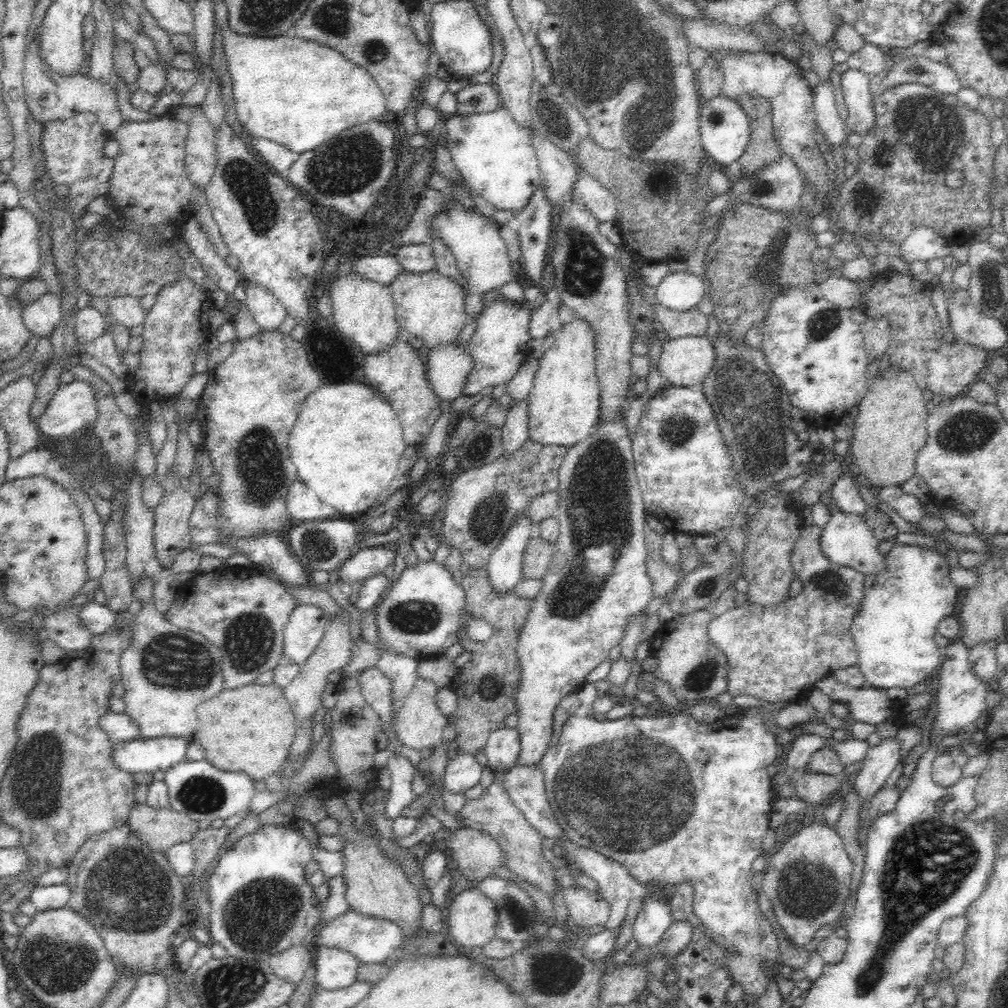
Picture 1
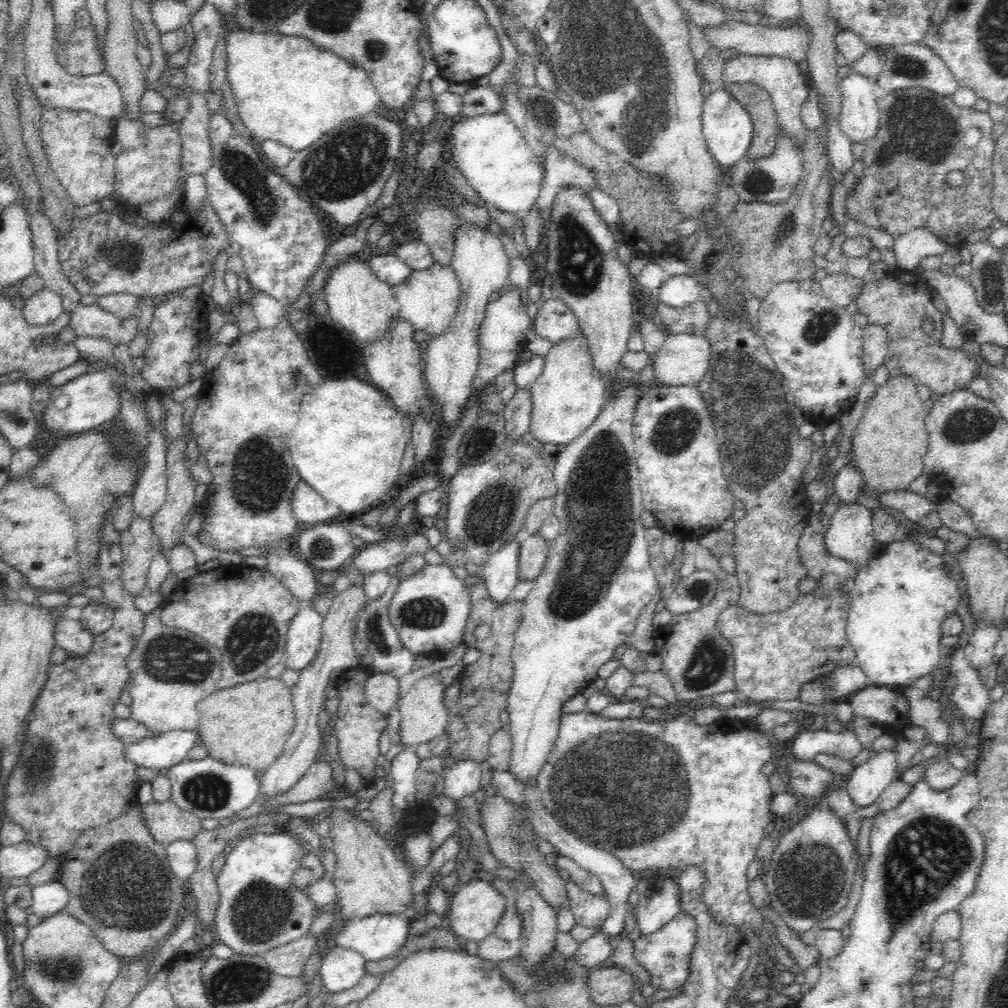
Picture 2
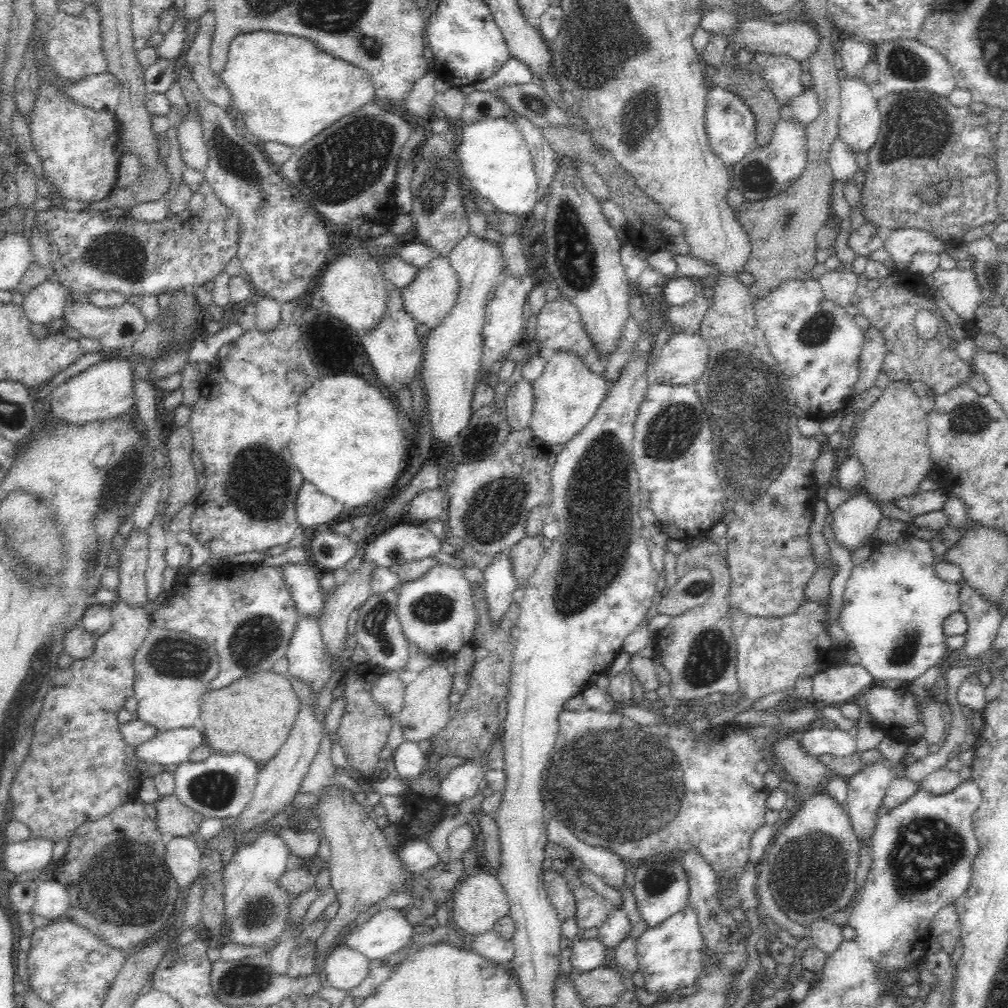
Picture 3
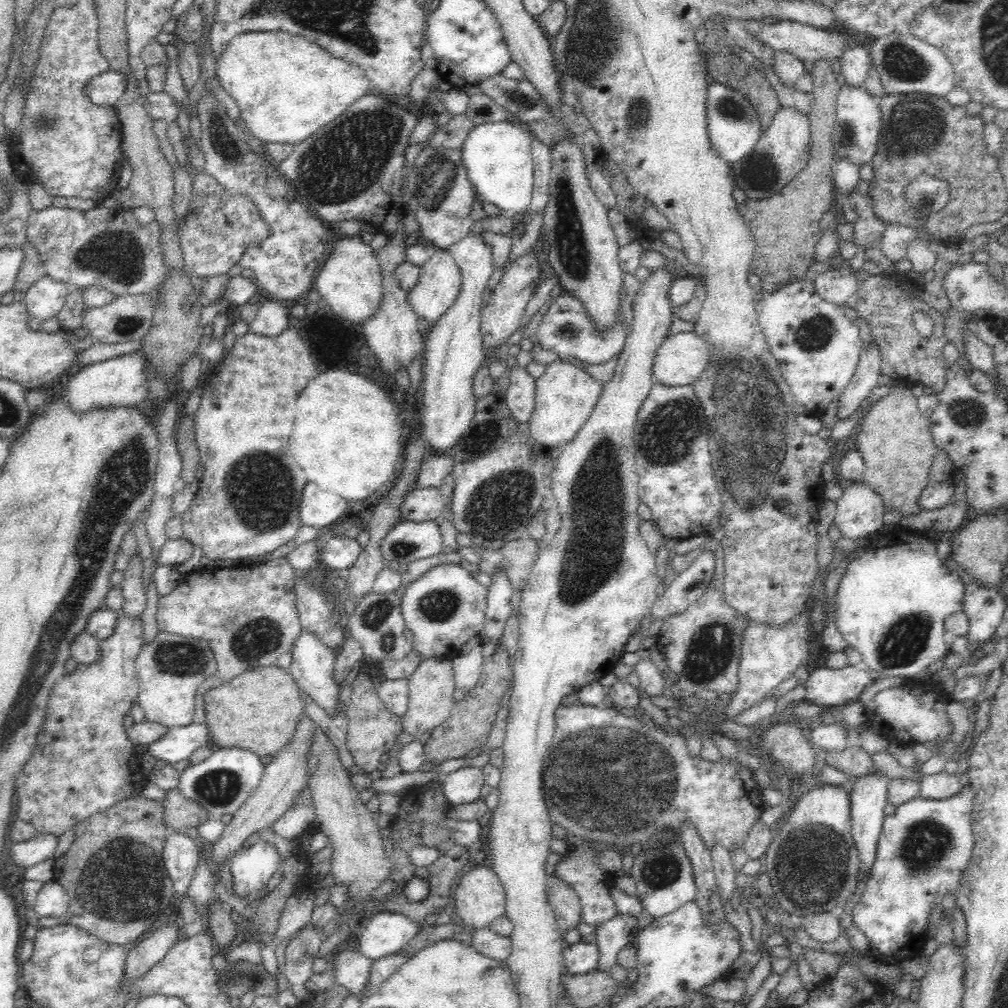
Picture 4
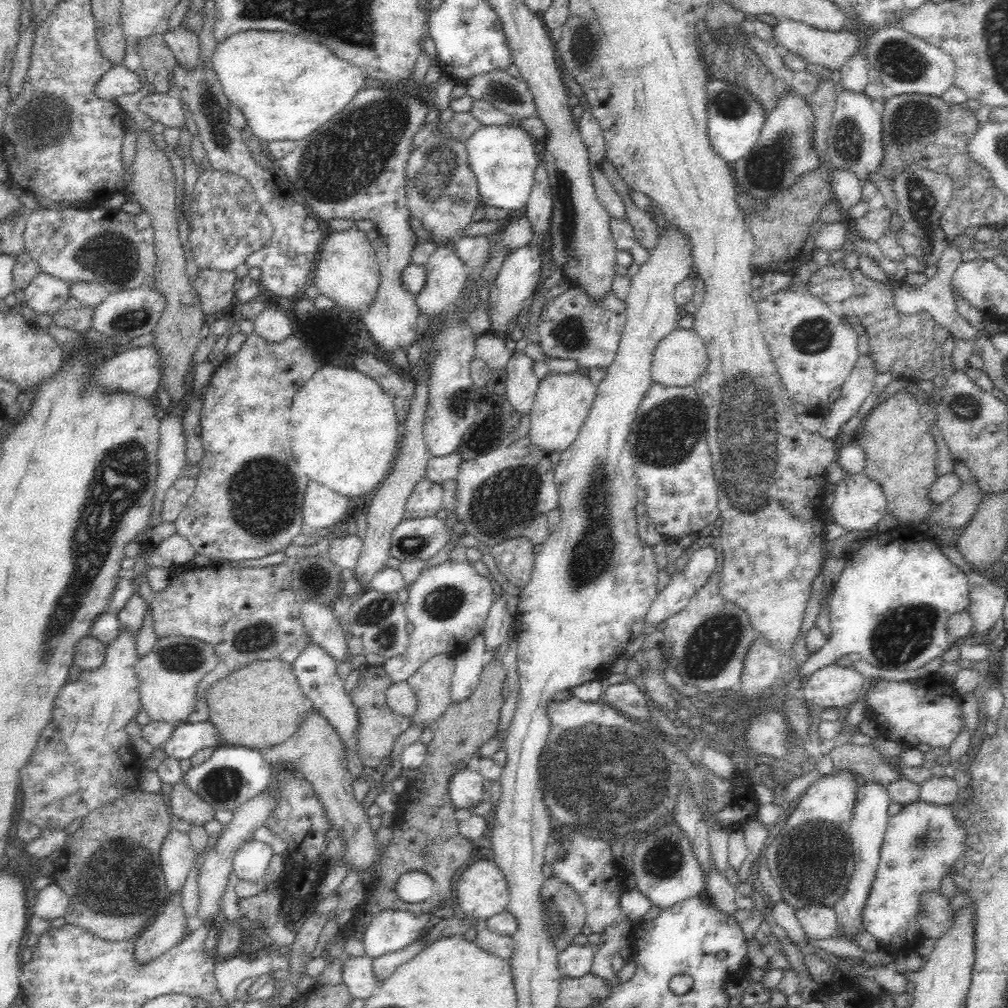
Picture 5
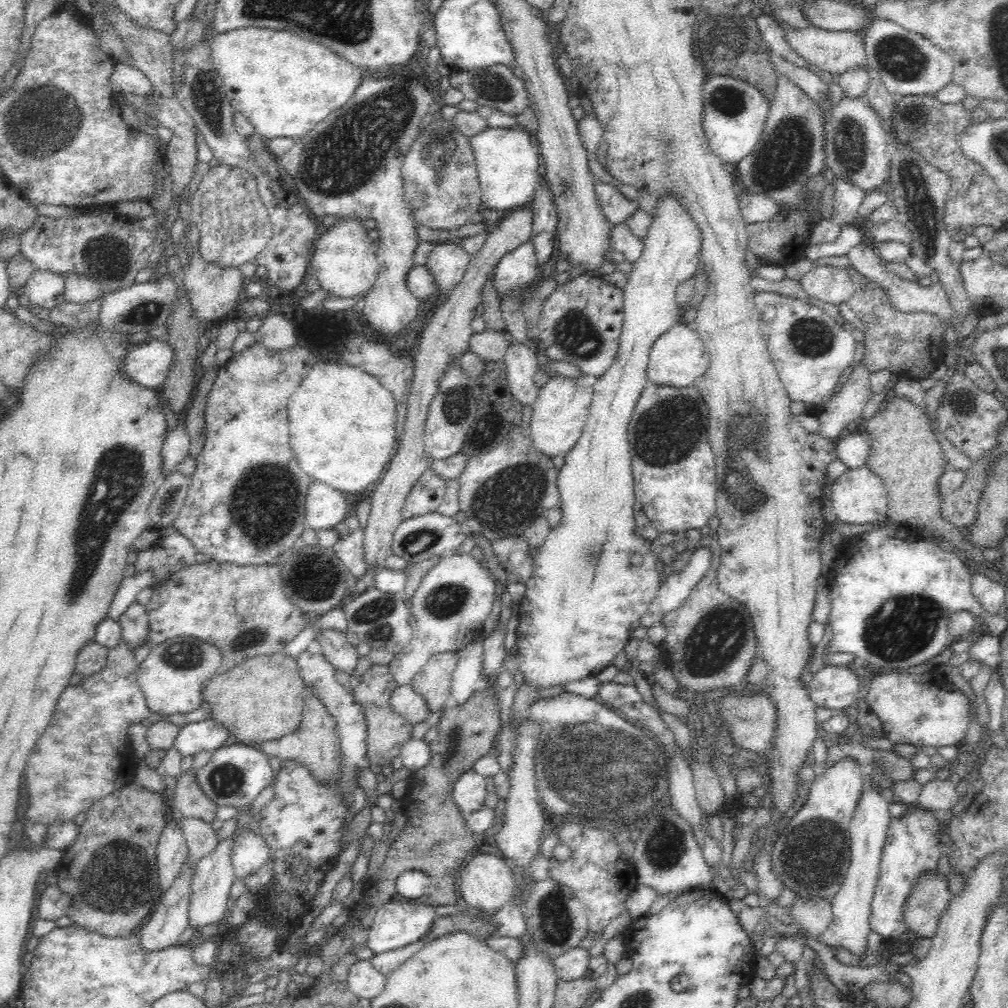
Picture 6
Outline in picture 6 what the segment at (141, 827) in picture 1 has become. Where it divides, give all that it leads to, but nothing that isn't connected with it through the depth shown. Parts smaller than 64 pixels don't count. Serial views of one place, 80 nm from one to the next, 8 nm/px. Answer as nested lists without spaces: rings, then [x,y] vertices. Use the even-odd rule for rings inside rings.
[[[194,769],[177,778],[172,792],[171,806],[186,818],[196,818],[210,823],[216,819],[218,805],[215,805],[198,787]]]

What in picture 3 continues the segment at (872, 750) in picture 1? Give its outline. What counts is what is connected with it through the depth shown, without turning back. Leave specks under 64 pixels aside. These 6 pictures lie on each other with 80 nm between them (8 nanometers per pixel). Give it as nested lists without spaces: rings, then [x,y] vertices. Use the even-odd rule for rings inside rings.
[[[883,757],[881,761],[862,766],[848,780],[847,813],[859,840],[868,838],[874,830],[876,810],[881,806],[887,786],[897,775],[894,765]]]

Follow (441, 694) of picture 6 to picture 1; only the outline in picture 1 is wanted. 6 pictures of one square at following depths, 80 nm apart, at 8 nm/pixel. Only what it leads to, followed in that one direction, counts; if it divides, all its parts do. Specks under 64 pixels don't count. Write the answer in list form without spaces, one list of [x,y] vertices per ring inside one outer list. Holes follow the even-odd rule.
[[[418,679],[414,683],[414,688],[406,695],[403,707],[397,714],[397,721],[394,724],[394,730],[400,744],[413,748],[418,752],[426,752],[433,749],[442,742],[442,730],[449,717],[444,716],[440,709],[436,707],[434,696],[441,688],[432,681]]]

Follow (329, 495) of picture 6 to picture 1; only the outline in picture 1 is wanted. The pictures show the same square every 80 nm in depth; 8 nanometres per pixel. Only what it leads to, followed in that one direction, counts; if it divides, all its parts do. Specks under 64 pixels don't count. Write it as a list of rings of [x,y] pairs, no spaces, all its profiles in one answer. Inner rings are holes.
[[[300,480],[291,482],[285,502],[288,515],[299,521],[331,519],[338,515],[332,506],[321,502],[318,495],[306,488]]]

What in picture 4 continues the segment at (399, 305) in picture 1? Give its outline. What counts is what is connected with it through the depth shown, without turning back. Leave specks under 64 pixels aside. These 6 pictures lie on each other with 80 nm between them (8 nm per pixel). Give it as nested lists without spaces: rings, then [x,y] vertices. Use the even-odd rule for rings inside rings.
[[[437,250],[422,266],[418,280],[407,291],[408,303],[418,318],[436,322],[460,292],[461,274],[449,250]]]

